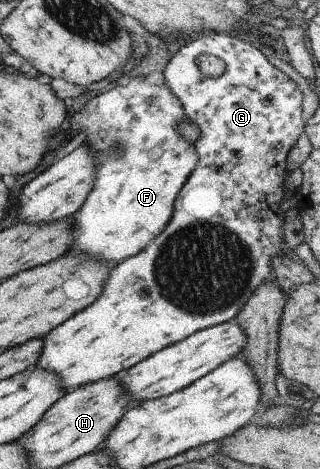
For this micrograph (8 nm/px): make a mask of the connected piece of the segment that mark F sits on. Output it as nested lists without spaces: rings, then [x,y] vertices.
[[[145,78],[127,79],[124,84],[94,97],[79,113],[68,117],[64,128],[51,140],[53,148],[61,145],[64,140],[68,143],[75,135],[84,132],[86,139],[83,143],[88,144],[99,159],[94,187],[82,207],[72,215],[75,238],[70,252],[86,252],[93,258],[116,265],[142,251],[164,231],[173,216],[177,195],[199,162],[195,145],[178,133],[177,123],[184,118],[183,105],[169,87],[165,84],[150,85]]]

